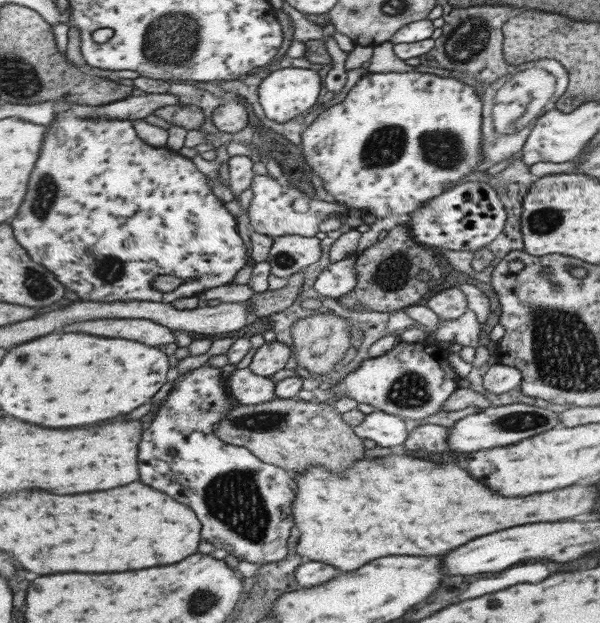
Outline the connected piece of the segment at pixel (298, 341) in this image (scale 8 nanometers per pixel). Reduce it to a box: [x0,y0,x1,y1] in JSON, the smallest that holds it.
[290,314,352,374]

